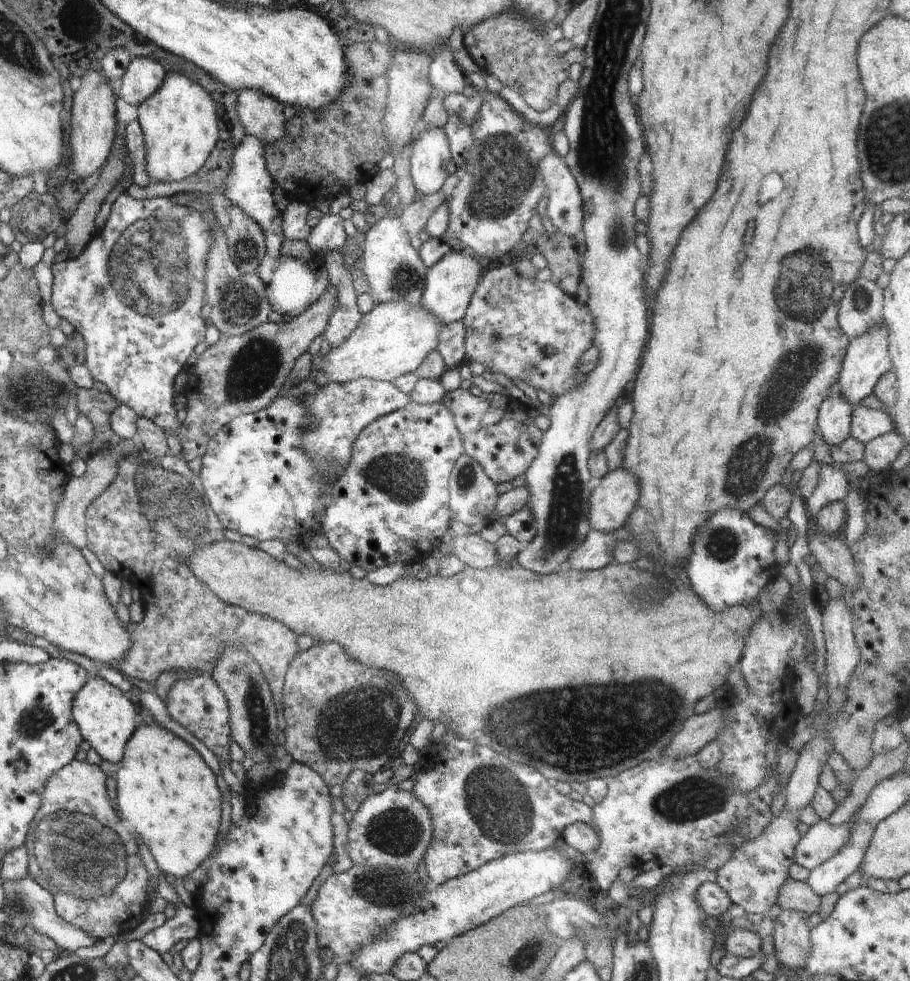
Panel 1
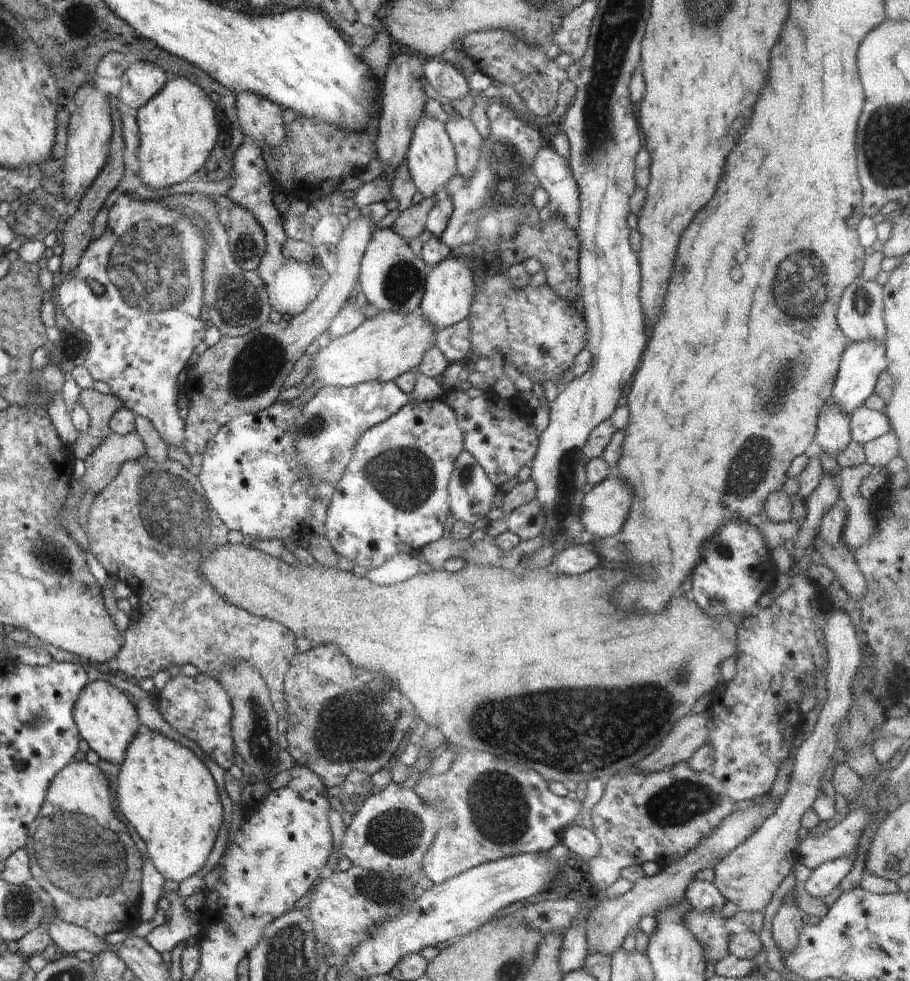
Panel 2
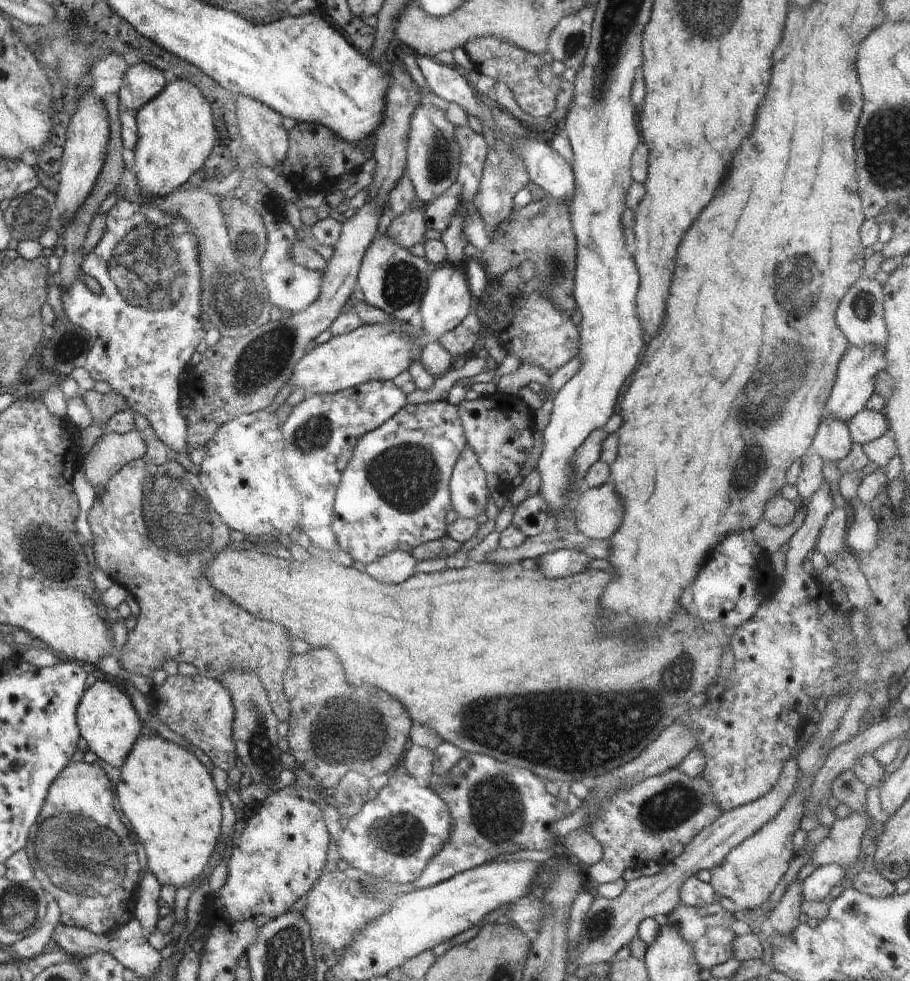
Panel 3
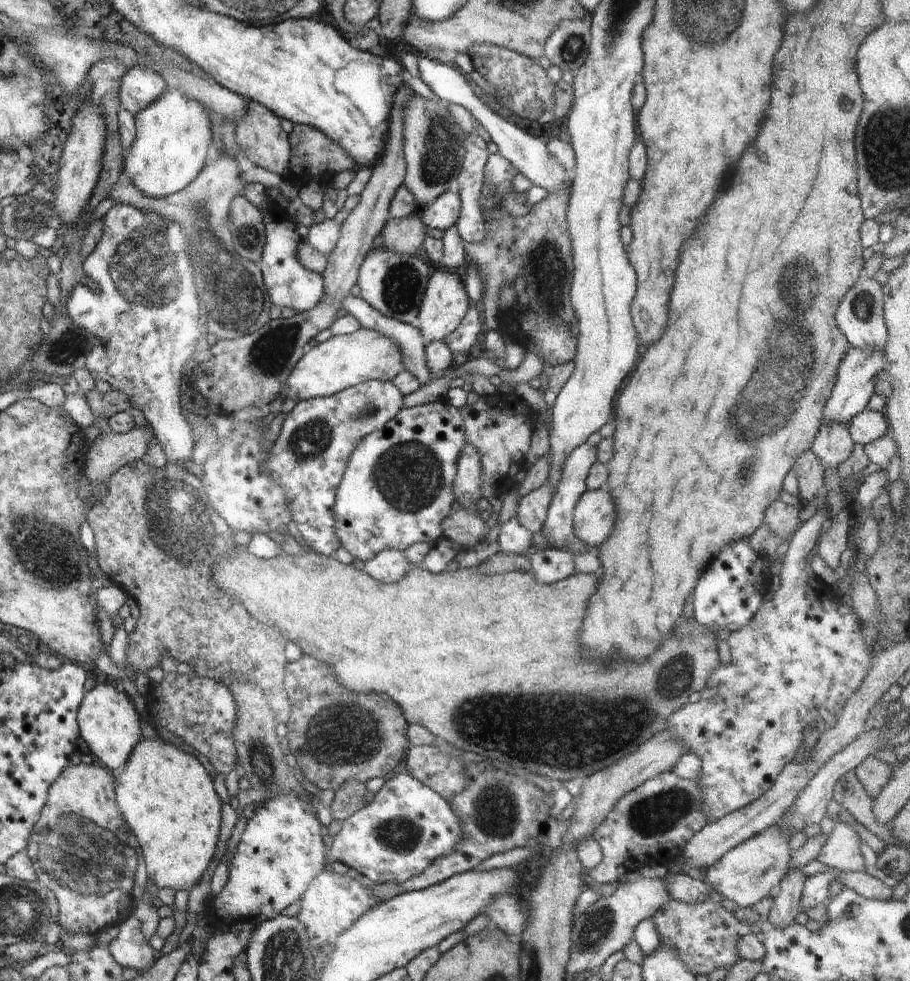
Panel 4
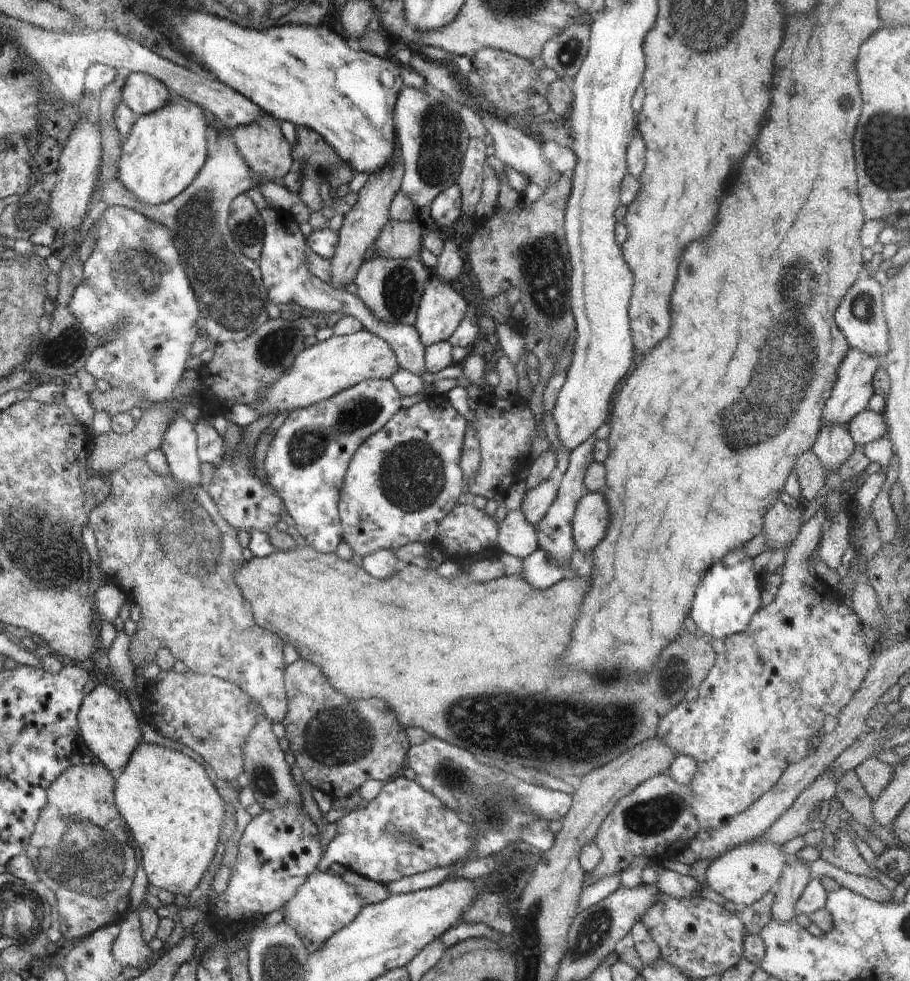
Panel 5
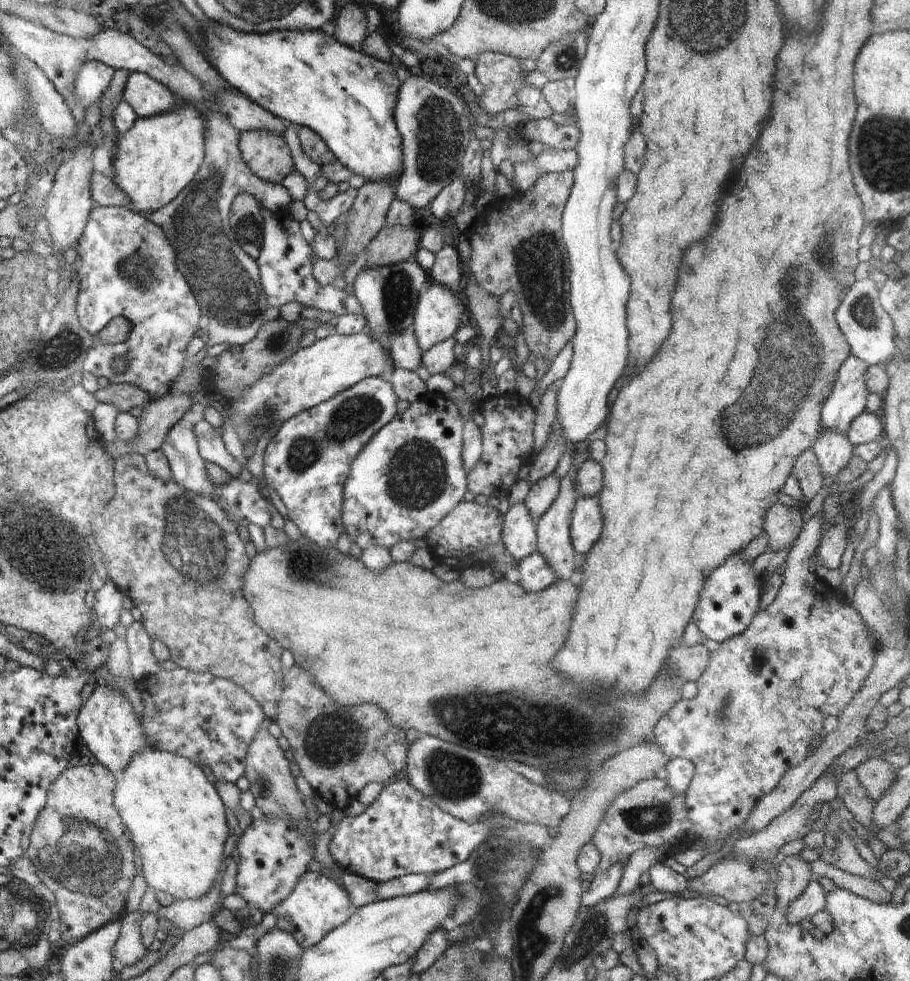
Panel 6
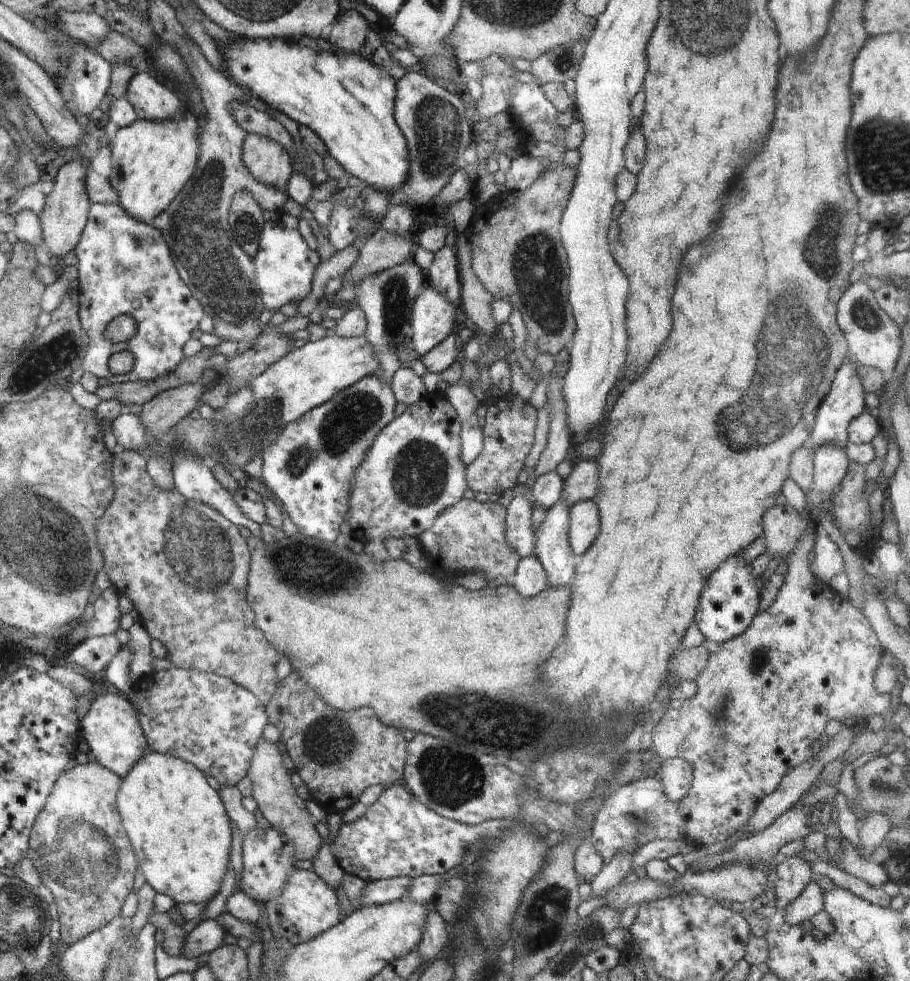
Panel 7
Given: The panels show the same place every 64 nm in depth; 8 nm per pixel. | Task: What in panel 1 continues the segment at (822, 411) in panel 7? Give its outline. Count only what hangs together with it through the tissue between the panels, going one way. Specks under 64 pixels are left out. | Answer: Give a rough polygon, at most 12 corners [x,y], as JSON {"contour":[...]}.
{"contour":[[887,328],[849,339],[838,392],[852,406],[893,368]]}

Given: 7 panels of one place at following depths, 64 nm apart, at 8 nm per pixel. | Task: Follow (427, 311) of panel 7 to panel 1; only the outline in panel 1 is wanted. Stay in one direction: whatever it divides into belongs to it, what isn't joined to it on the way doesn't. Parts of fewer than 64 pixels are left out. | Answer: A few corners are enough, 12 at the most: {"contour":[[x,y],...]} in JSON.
{"contour":[[458,244],[427,271],[421,304],[460,321],[481,279]]}

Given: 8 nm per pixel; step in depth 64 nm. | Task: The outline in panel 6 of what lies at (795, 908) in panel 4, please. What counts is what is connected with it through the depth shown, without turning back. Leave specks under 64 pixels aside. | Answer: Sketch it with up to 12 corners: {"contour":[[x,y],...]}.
{"contour":[[795,855],[780,857],[775,909],[788,905],[814,879],[811,863]]}

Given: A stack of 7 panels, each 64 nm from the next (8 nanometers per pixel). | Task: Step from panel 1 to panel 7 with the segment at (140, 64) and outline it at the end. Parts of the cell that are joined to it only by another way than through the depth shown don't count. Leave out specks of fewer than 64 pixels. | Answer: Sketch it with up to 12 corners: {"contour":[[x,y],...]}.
{"contour":[[147,72],[132,75],[125,98],[138,119],[180,115],[180,98]]}

